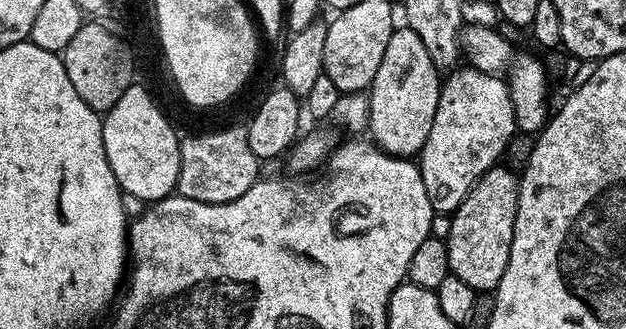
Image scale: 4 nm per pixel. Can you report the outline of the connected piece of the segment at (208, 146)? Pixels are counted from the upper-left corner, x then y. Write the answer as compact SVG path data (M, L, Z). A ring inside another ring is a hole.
M246 127L227 131L210 131L207 135L190 135L180 142L180 177L177 194L201 203L227 203L244 197L259 178L260 160L248 149Z

